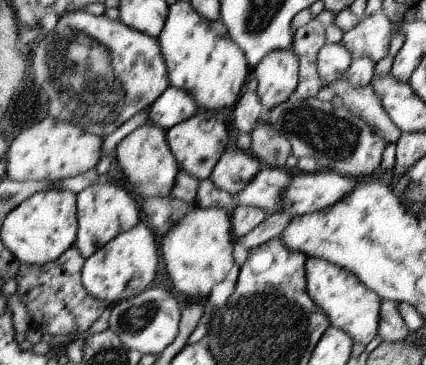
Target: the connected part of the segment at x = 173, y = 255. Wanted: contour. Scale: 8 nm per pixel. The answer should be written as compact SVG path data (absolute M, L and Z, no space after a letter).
M238 204L231 215L221 207L195 206L161 237L161 257L165 261L172 289L183 293L191 301L204 302L208 299L213 287L225 281L235 265L232 255L235 241L263 223L266 216L263 209L249 205Z

